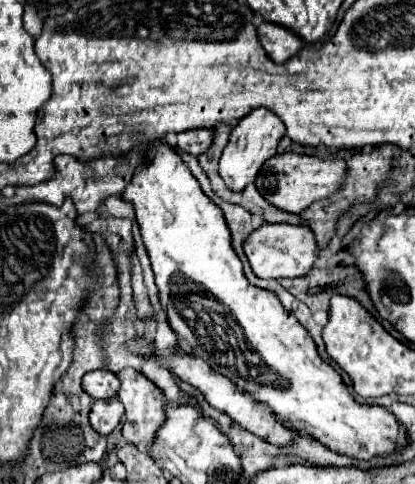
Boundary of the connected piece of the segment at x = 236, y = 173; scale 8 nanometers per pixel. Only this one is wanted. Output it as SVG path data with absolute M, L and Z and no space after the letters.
M255 108L245 118L233 126L227 146L223 148L221 160L219 160L219 176L231 190L243 190L247 184L255 182L259 168L265 160L273 158L277 154L277 146L281 138L285 136L285 124L269 110Z

